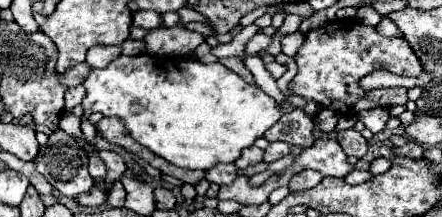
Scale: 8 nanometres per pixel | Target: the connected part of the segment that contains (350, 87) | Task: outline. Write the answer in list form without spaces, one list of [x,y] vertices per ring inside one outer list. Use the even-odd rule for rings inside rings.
[[[354,19],[332,21],[314,31],[308,31],[294,59],[298,65],[298,73],[288,85],[290,93],[312,99],[318,105],[332,109],[340,115],[346,115],[346,109],[360,113],[364,109],[374,109],[374,107],[406,105],[408,97],[406,93],[402,93],[402,87],[364,91],[360,87],[360,79],[364,75],[370,75],[376,69],[384,69],[396,75],[422,73],[422,63],[418,61],[418,57],[414,55],[414,51],[410,49],[404,37],[394,37],[394,39],[382,37],[374,27],[366,27]]]

